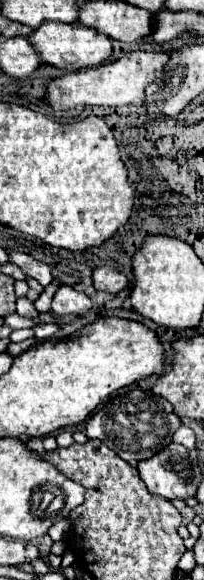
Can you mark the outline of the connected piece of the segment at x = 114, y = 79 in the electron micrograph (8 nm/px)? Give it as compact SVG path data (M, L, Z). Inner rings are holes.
M128 52L122 58L94 66L84 68L76 72L64 72L62 76L54 78L48 84L48 102L54 110L68 110L78 104L84 106L124 106L124 104L142 104L144 102L144 90L150 82L154 82L162 72L164 64L170 60L170 54L154 54L154 52Z

